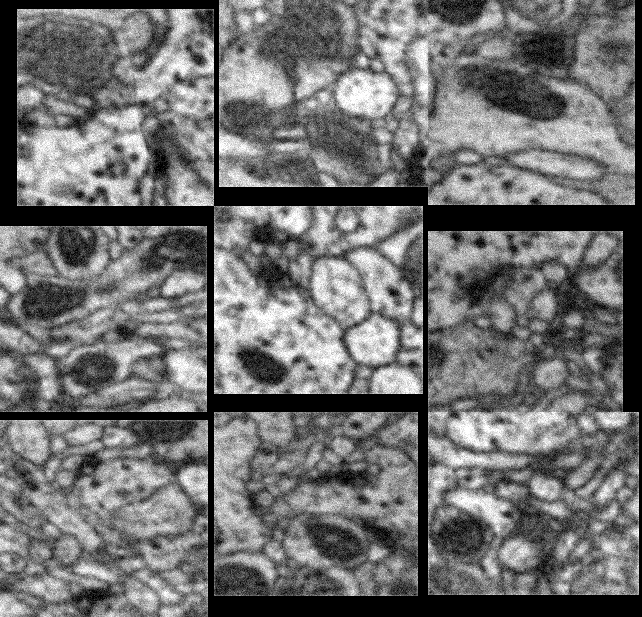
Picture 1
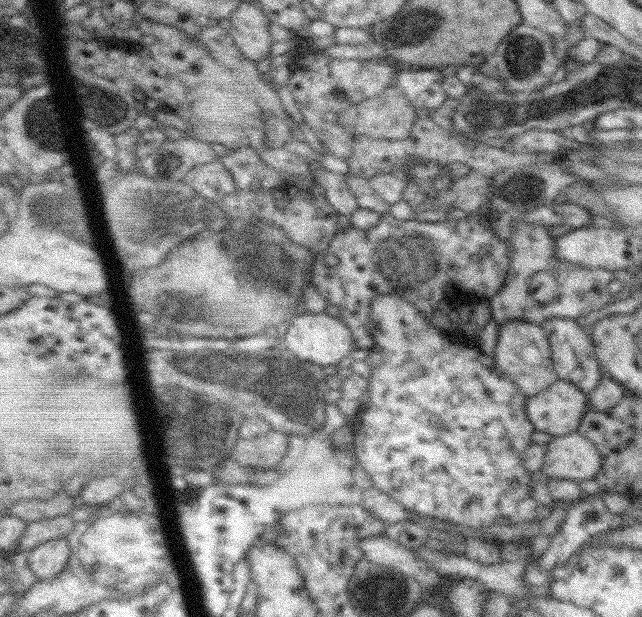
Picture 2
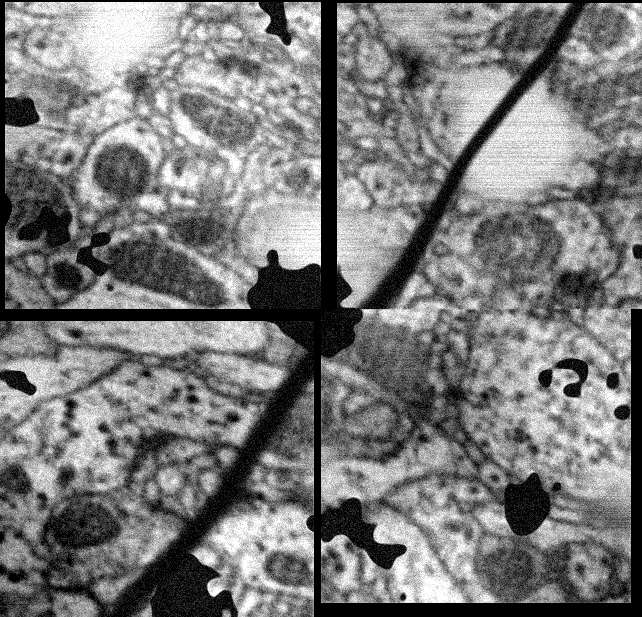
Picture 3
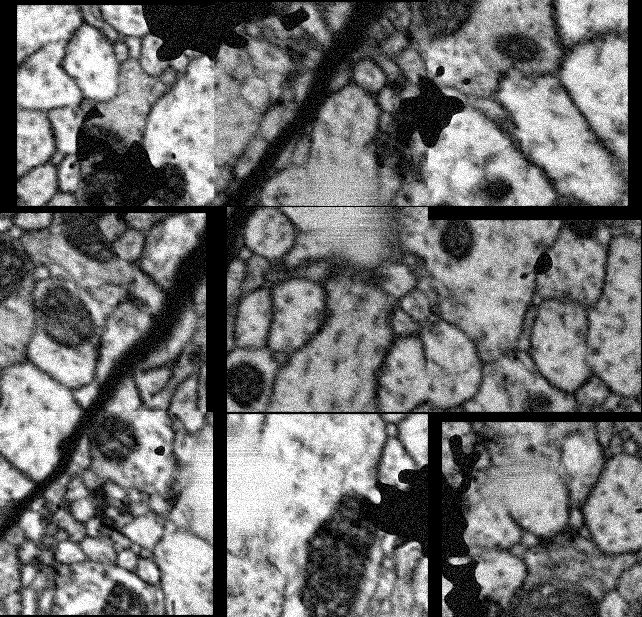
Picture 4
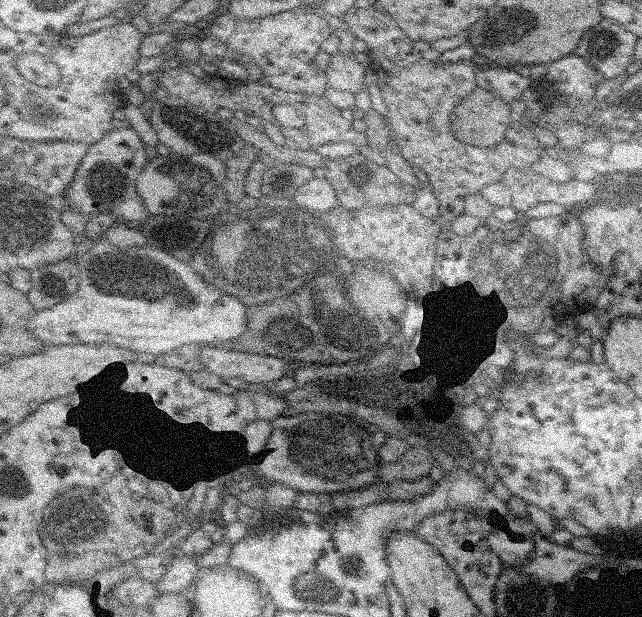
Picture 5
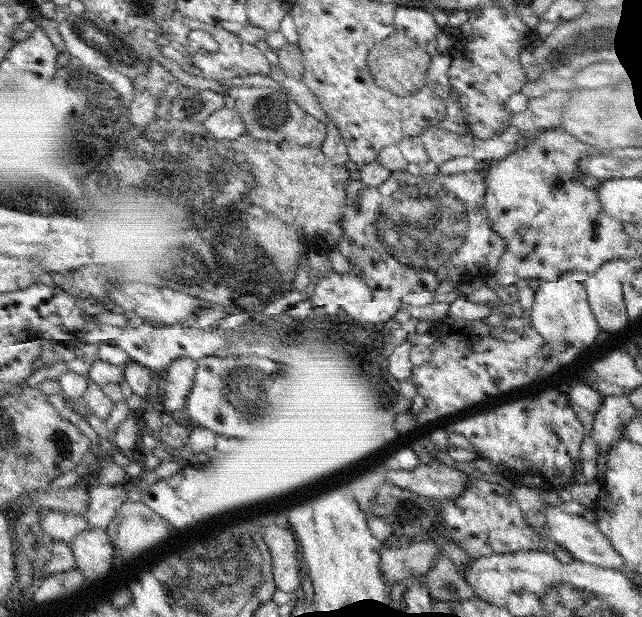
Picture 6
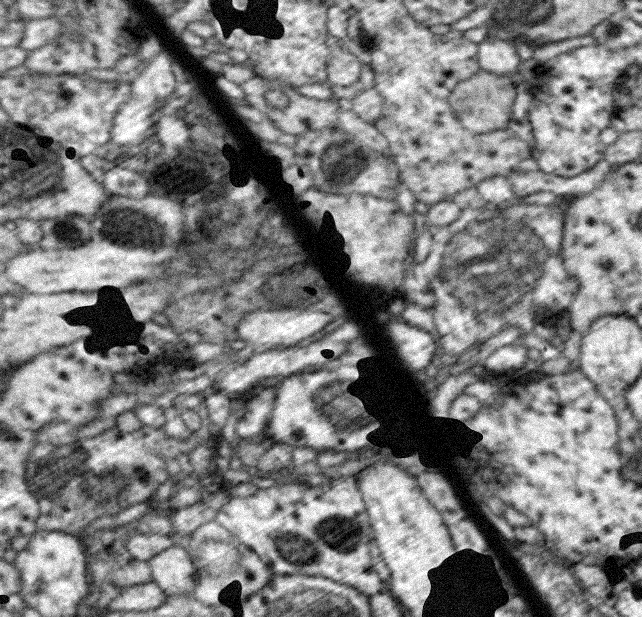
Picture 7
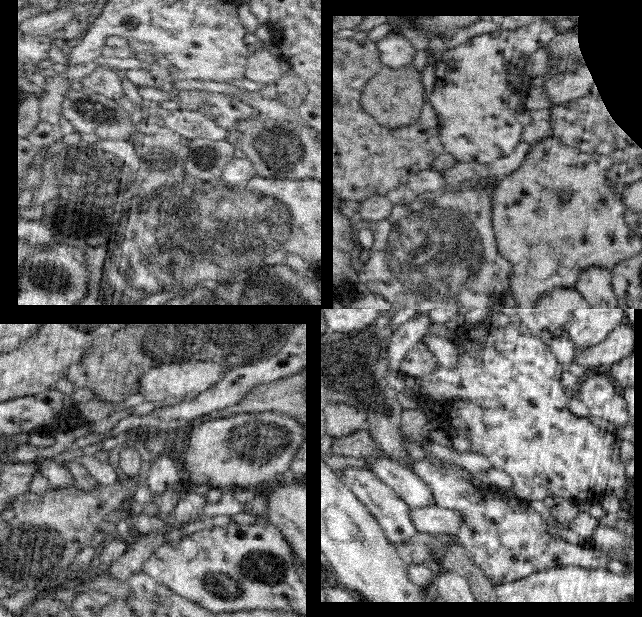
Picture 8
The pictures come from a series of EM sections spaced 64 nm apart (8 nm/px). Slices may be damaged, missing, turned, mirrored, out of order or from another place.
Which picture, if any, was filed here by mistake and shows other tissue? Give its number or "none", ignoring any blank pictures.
4

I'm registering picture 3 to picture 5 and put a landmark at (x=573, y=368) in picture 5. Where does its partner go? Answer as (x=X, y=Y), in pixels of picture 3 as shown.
(x=552, y=333)

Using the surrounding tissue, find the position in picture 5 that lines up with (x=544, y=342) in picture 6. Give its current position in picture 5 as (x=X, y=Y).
(x=618, y=378)

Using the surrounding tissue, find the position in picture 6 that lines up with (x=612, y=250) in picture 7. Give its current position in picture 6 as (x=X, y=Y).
(x=530, y=214)

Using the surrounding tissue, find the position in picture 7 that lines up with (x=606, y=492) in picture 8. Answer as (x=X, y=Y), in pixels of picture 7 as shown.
(x=641, y=561)

